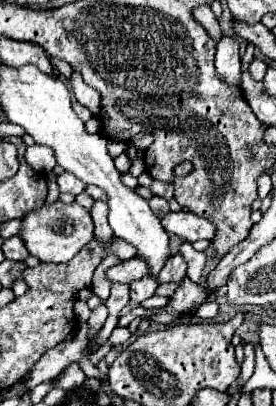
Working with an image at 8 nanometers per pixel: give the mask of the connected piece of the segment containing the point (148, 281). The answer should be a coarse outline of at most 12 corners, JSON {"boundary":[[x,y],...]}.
{"boundary":[[152,276],[130,284],[134,304],[154,296],[158,280]]}

